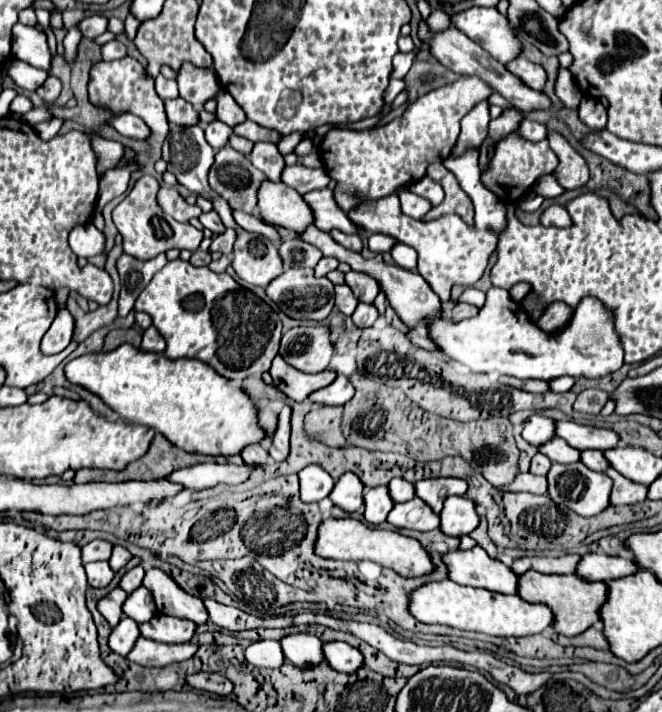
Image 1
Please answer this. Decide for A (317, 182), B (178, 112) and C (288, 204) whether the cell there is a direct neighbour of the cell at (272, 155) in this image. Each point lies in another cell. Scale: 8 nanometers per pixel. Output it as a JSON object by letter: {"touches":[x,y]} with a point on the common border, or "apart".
{"A":{"touches":[281,172]},"B":"apart","C":{"touches":[273,181]}}

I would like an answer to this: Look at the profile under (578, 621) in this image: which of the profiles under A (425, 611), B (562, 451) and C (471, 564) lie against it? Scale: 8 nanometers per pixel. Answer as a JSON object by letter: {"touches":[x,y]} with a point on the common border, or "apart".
{"A":{"touches":[538,603]},"B":"apart","C":{"touches":[517,584]}}

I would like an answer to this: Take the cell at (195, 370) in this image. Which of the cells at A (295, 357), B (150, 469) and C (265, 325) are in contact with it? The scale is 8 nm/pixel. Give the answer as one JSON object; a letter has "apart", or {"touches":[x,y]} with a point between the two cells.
{"A":"apart","B":{"touches":[193,452]},"C":{"touches":[205,364]}}

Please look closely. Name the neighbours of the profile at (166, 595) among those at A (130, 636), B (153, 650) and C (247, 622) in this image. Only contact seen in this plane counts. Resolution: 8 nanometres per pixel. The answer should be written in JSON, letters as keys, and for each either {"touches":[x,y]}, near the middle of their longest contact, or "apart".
{"A":"apart","B":"apart","C":{"touches":[206,609]}}

